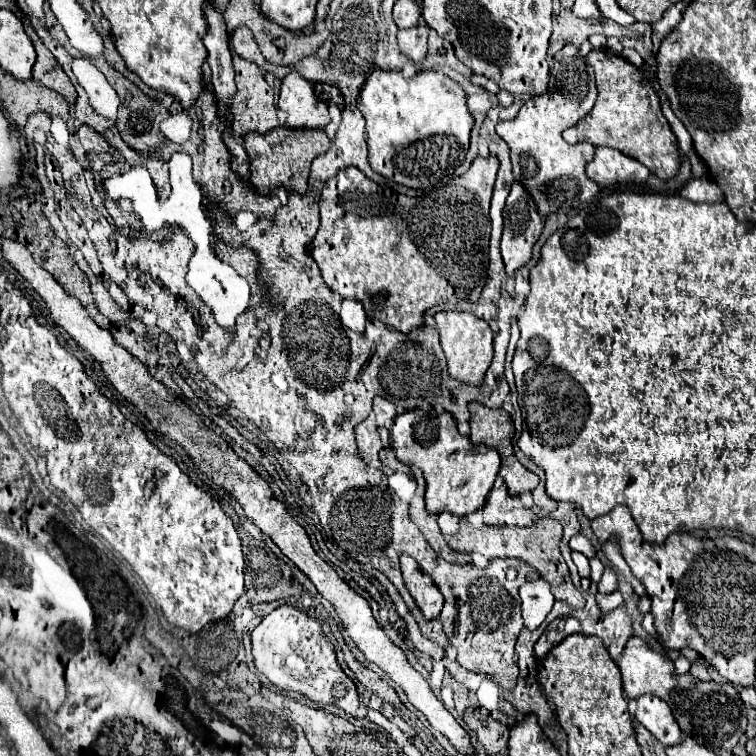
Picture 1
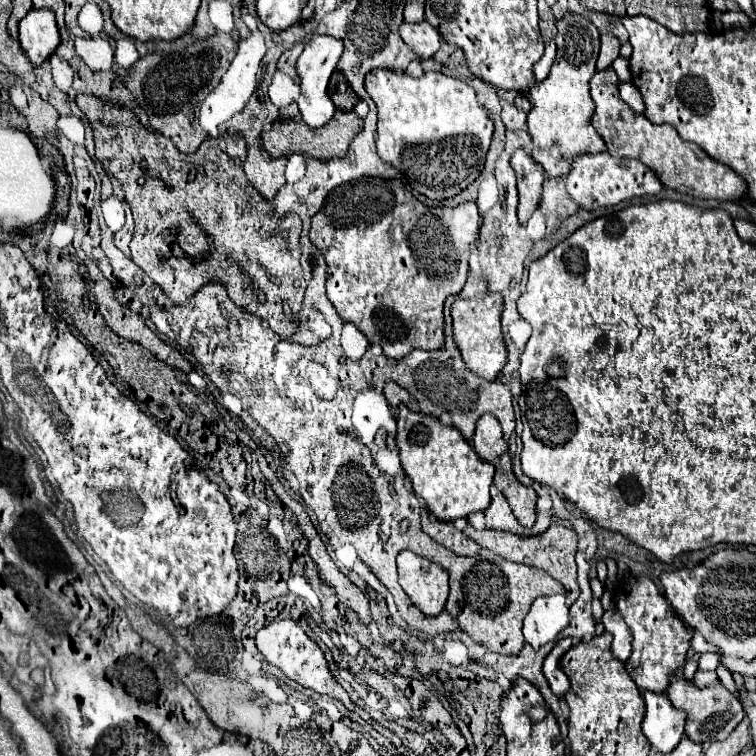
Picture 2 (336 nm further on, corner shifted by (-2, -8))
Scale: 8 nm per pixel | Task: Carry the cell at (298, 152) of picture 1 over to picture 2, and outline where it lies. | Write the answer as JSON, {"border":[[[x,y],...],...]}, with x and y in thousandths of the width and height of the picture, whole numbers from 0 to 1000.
{"border":[[[444,148],[439,161],[423,167],[421,172],[410,172],[402,167],[399,159],[365,159],[357,169],[347,175],[347,193],[357,204],[357,209],[370,209],[381,204],[399,204],[405,209],[418,212],[437,212],[442,206],[455,206],[460,201],[460,193],[466,183],[479,172],[479,159],[471,153],[471,148]]]}

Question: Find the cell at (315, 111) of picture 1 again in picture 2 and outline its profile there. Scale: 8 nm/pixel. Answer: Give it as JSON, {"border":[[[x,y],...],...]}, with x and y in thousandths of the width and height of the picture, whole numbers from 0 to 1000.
{"border":[[[418,45],[402,63],[402,69],[397,71],[394,82],[392,82],[392,95],[394,95],[394,103],[397,103],[397,130],[394,130],[394,143],[397,143],[397,151],[399,151],[399,159],[410,167],[410,169],[423,169],[429,167],[431,161],[439,159],[444,143],[431,122],[434,116],[434,106],[444,90],[444,82],[452,71],[455,61],[450,53],[439,50],[439,48],[431,48],[431,45]]]}

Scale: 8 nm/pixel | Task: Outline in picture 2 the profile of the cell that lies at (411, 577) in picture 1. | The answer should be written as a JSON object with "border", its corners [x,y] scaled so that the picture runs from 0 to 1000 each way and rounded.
{"border":[[[542,728],[526,733],[529,775],[545,799],[563,815],[579,815],[593,791],[593,759],[579,746]]]}

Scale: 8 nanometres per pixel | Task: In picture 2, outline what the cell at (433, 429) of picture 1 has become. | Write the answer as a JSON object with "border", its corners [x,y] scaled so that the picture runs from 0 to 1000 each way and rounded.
{"border":[[[529,537],[524,553],[524,587],[529,595],[529,608],[537,630],[545,635],[545,646],[553,656],[558,656],[566,667],[566,675],[582,688],[606,688],[616,685],[627,677],[640,677],[648,669],[648,643],[653,632],[653,616],[627,598],[627,593],[614,582],[614,577],[601,563],[587,563],[574,550],[558,550],[542,545],[537,537]]]}

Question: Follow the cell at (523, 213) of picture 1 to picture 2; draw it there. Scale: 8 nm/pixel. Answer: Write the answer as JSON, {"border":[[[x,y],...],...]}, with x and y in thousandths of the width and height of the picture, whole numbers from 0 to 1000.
{"border":[[[683,198],[677,204],[677,222],[685,233],[685,291],[693,299],[704,280],[714,272],[717,265],[717,241],[720,241],[720,222],[709,217],[693,198]]]}

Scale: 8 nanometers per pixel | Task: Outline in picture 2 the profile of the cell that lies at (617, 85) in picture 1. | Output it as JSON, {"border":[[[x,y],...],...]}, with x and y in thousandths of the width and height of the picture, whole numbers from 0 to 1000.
{"border":[[[802,90],[788,95],[780,106],[783,132],[788,138],[788,148],[783,153],[783,167],[802,188],[802,198],[815,209],[841,209],[854,217],[881,249],[897,251],[902,257],[937,262],[937,265],[976,265],[987,257],[984,238],[968,228],[963,220],[942,212],[931,198],[921,190],[905,188],[899,177],[894,177],[892,167],[884,164],[862,164],[857,156],[839,151],[831,138],[817,124],[817,98],[812,90]]]}

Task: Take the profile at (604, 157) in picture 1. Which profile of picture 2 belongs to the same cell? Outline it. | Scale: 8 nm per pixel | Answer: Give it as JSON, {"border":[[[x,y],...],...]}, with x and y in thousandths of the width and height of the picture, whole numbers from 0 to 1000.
{"border":[[[804,201],[794,204],[767,204],[759,217],[757,228],[749,233],[749,251],[757,265],[772,278],[788,278],[796,272],[815,272],[823,265],[836,259],[854,259],[870,257],[876,251],[873,238],[862,225],[857,225],[849,214],[836,209],[812,209]]]}

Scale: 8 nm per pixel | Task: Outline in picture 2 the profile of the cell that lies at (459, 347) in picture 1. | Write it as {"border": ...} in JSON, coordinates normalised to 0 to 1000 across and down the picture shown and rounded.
{"border":[[[643,389],[640,397],[603,394],[598,402],[598,439],[601,439],[601,452],[614,474],[614,481],[619,484],[619,489],[624,489],[624,495],[646,505],[653,505],[659,492],[669,481],[669,458],[661,439],[661,413],[664,413],[661,397],[664,397],[661,389]]]}

